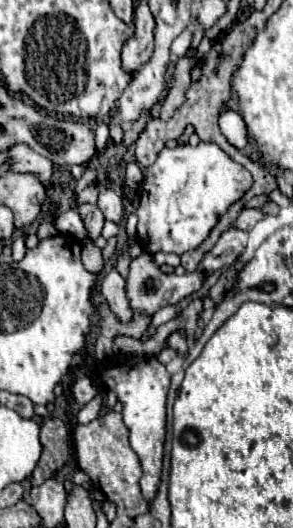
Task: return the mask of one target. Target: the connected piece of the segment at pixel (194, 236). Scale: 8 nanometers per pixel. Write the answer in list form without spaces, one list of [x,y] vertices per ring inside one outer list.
[[[200,142],[198,146],[164,148],[156,162],[146,170],[138,206],[138,242],[144,252],[178,254],[198,248],[222,212],[238,202],[252,186],[250,172],[234,162],[218,144]]]

